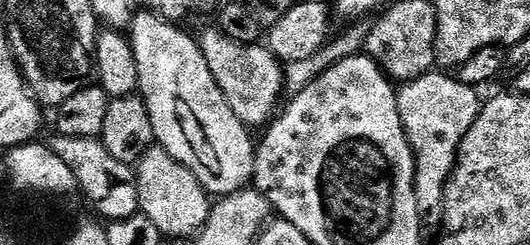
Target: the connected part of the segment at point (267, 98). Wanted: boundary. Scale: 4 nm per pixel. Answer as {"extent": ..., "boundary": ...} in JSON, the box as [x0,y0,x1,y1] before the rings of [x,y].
{"extent":[198,26,285,128],"boundary":[[[214,26],[202,36],[199,35],[198,41],[218,88],[222,90],[226,102],[234,110],[238,120],[244,122],[248,128],[267,127],[281,105],[280,96],[285,93],[284,66],[280,59],[275,58],[271,50],[263,45],[242,46]]]}

